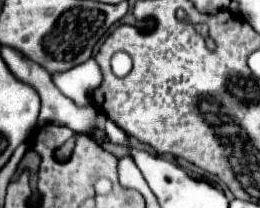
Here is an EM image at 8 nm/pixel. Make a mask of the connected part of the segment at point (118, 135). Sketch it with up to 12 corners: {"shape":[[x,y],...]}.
{"shape":[[106,120],[106,136],[114,144],[128,146],[128,136],[112,120]]}

